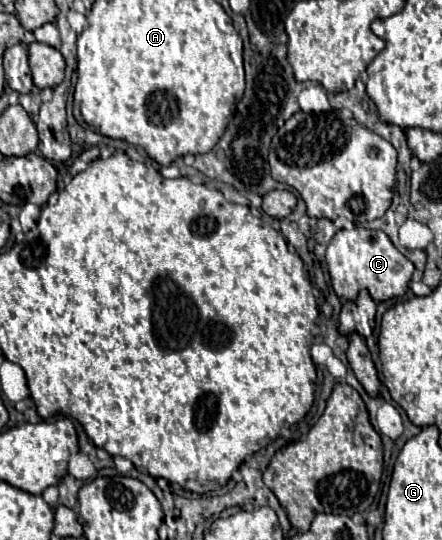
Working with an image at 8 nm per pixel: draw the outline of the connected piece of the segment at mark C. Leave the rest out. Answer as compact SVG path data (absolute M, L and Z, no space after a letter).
M350 228L338 230L328 244L326 264L332 280L332 288L340 298L354 300L362 288L370 292L376 302L404 296L414 272L414 264L394 248L390 238L382 230Z

